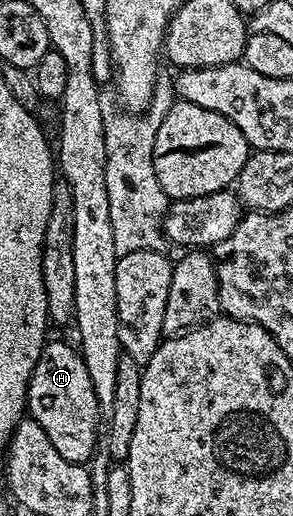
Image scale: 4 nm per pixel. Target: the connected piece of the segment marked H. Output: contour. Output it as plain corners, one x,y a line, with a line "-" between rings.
49,340
44,346
42,355
38,355
38,363
32,372
28,384
27,412
50,435
50,443
54,443
54,451
62,455
62,459
77,463
88,463
98,448
96,432
101,432
102,418
98,411
98,395
94,395
94,383
90,383
90,374
86,371
86,363
80,357
80,350
75,344
67,345
64,341

